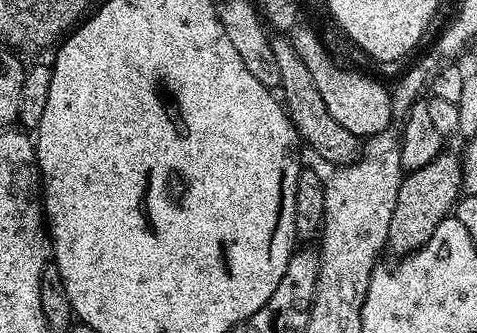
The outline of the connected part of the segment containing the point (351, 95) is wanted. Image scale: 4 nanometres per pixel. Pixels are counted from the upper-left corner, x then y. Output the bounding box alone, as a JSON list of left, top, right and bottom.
[292,25,396,140]

